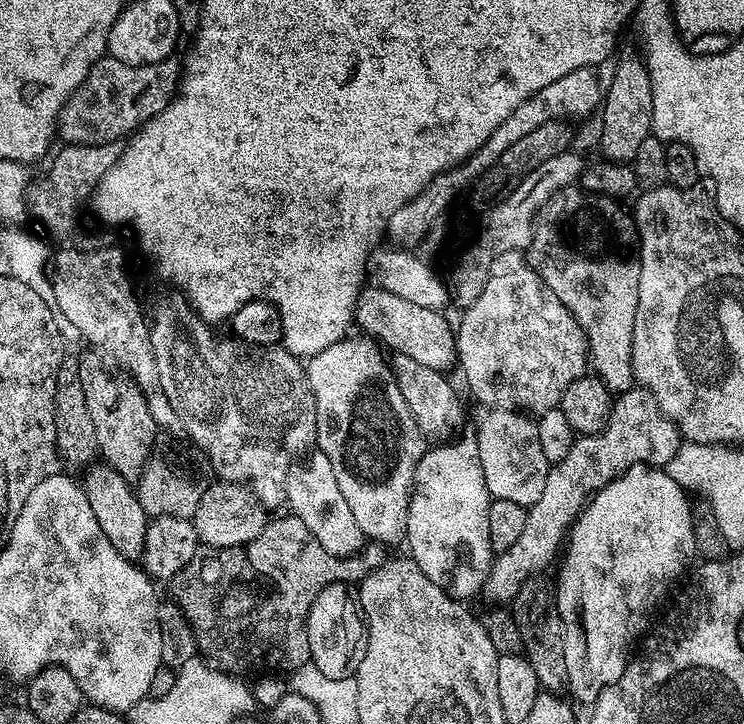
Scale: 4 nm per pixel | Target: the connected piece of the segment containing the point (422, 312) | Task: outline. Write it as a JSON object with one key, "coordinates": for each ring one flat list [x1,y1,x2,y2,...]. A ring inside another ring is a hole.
{"coordinates":[[372,286,367,289,374,314,364,320,359,327,364,332,373,332,381,336,397,353,414,358,414,362,422,362,422,366,448,370,458,360,456,332,448,325,443,311,435,308,414,306,414,302,406,302,406,298,398,298,398,294,390,294,384,288]]}

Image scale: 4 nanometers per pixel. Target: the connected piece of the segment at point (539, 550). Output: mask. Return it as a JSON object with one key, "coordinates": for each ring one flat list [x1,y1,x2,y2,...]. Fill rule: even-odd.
{"coordinates":[[643,386,619,393,612,401,608,424,595,436,577,435,566,458,548,469,542,498,528,508,526,527,505,552,492,561,492,569,482,589,492,604,511,605,519,588,532,576,543,573,543,568,561,551,576,517,584,511,590,497,637,466,664,466,676,453,682,437,675,424,661,412,658,402]]}

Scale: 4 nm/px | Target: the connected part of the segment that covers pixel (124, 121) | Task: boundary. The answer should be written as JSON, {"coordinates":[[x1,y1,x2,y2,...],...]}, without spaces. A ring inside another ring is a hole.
{"coordinates":[[105,55,86,74,86,78,69,94,58,117,58,136,65,145,106,144,123,141,153,116,157,116,174,95,174,88,160,77,161,69,155,64,127,64]]}

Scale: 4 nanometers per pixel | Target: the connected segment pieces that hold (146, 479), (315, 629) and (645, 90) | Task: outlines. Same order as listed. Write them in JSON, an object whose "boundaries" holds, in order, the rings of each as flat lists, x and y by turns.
{"boundaries":[[[157,443,149,451,148,462,144,465,144,471,141,472,134,491,142,510,150,518,165,516,191,520,198,510,198,502,202,502,202,494,206,494,210,483,208,457,199,448,187,443,168,443,172,444]],[[329,582,317,593,309,608,307,630,309,636,311,664,318,666,322,674,330,678,355,677,358,666,364,657,364,641,366,639,366,625,363,615,358,607,355,595,348,593,350,590,347,583]],[[643,59,624,60,616,68,612,76,612,85,607,85,602,96,602,113,604,112,604,125,600,128,600,152,605,161,614,164,631,165,641,145,652,131,652,83,648,77,648,70]]]}

